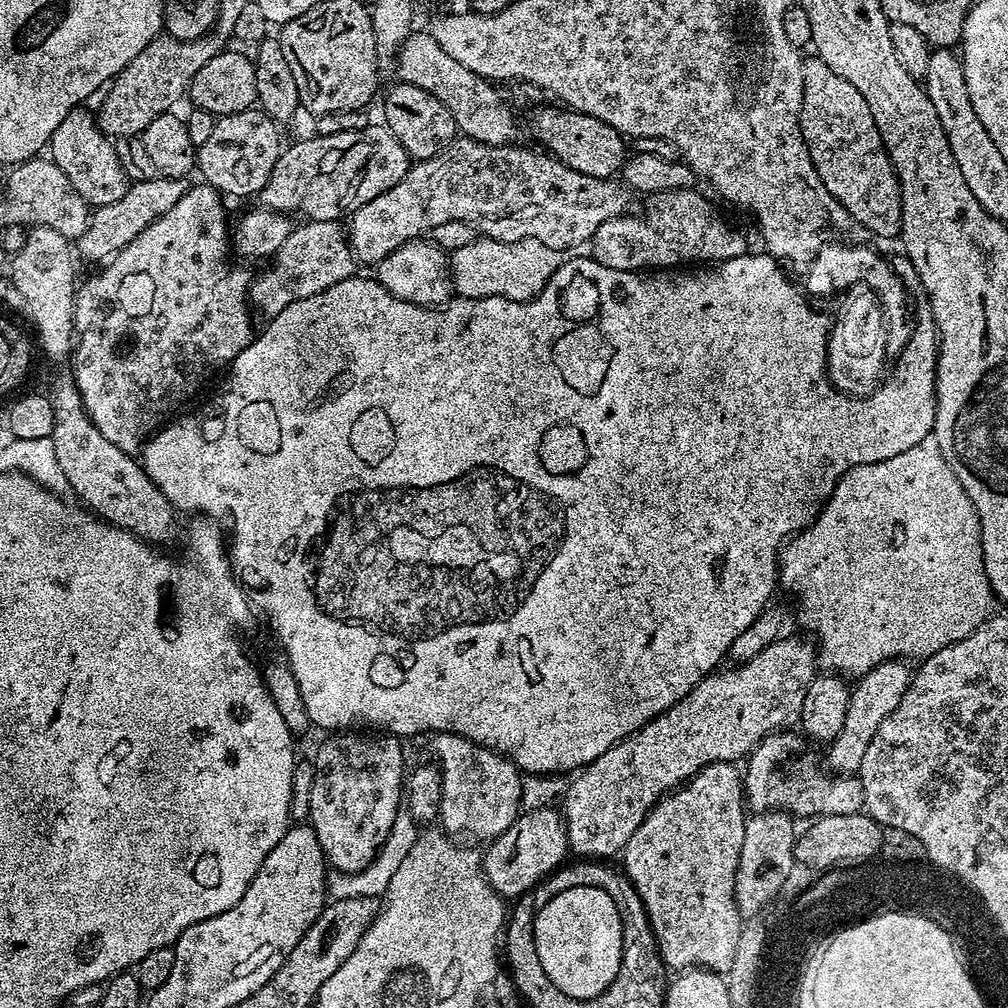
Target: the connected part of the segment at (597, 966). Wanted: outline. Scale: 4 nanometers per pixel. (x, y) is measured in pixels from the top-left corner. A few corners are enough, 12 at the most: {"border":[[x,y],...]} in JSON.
{"border":[[582,882],[536,909],[546,978],[589,1000],[622,962],[622,922]]}

